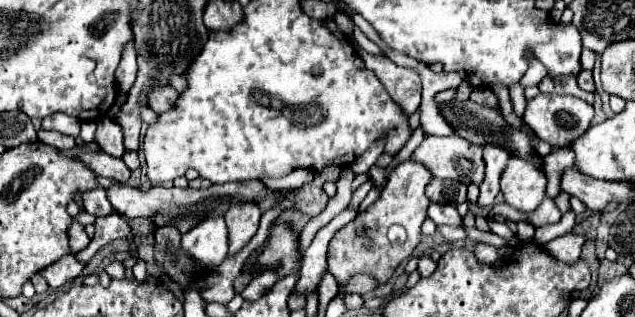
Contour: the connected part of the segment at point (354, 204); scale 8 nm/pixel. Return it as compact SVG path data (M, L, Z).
M371 179L359 186L353 193L352 193L352 200L349 203L349 209L358 210L361 202L364 200L370 189L372 188L372 181Z

